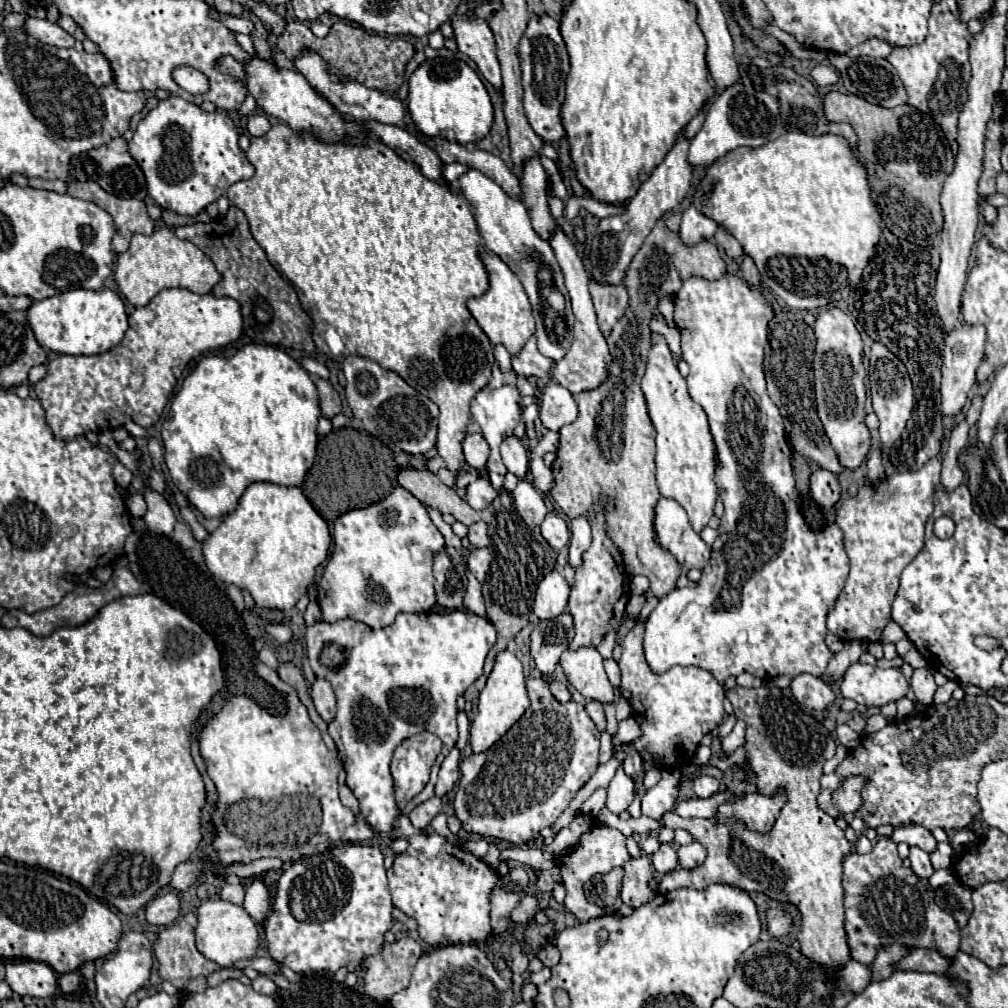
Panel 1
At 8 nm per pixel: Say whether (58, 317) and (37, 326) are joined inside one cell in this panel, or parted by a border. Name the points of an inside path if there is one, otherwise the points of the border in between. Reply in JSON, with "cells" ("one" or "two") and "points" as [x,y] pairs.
{"cells":"one","points":[[43,317]]}

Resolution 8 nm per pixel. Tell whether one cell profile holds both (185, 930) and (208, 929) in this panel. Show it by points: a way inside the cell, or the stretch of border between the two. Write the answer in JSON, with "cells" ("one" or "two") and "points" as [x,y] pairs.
{"cells":"two","points":[[197,914],[197,948],[205,958],[217,962],[222,967]]}

